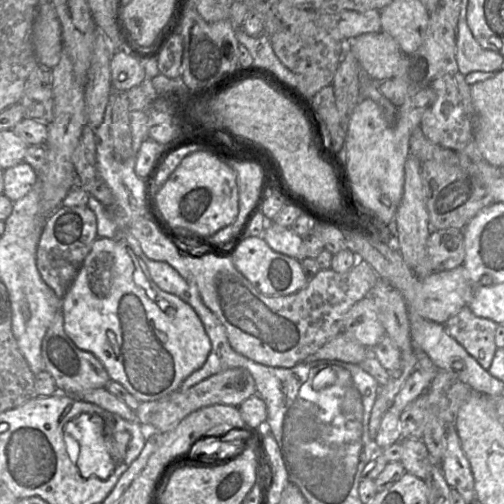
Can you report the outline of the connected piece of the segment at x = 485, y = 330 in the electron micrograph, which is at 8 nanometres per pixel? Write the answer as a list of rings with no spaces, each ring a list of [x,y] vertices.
[[[463,307],[444,324],[448,333],[486,370],[490,367],[497,346],[494,321],[476,316]]]

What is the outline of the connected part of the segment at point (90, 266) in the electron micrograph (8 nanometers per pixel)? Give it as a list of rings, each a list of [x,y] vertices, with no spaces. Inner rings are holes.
[[[98,237],[94,241],[68,292],[61,300],[61,313],[64,317],[65,333],[74,344],[79,349],[95,355],[105,367],[110,379],[123,385],[140,402],[157,400],[177,391],[189,375],[203,366],[211,351],[210,339],[193,308],[178,296],[161,290],[151,278],[146,264],[135,255],[123,239]]]

